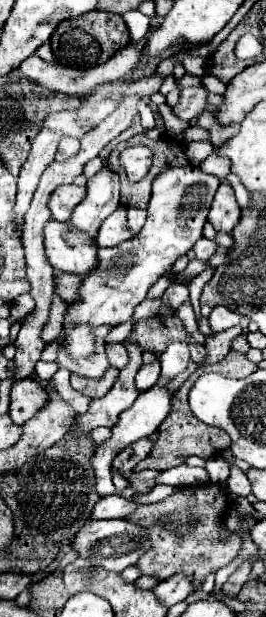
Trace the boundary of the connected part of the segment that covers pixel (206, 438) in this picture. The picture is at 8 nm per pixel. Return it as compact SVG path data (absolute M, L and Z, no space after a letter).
M186 404L182 406L174 406L170 410L170 414L164 418L164 422L160 424L158 430L158 440L152 448L152 452L134 468L134 472L146 470L146 468L154 468L154 470L170 470L174 466L180 466L186 458L190 456L200 456L200 458L210 458L210 456L218 456L222 450L226 450L230 446L230 438L228 434L224 434L224 430L216 430L212 426L204 426L204 422L200 422Z

